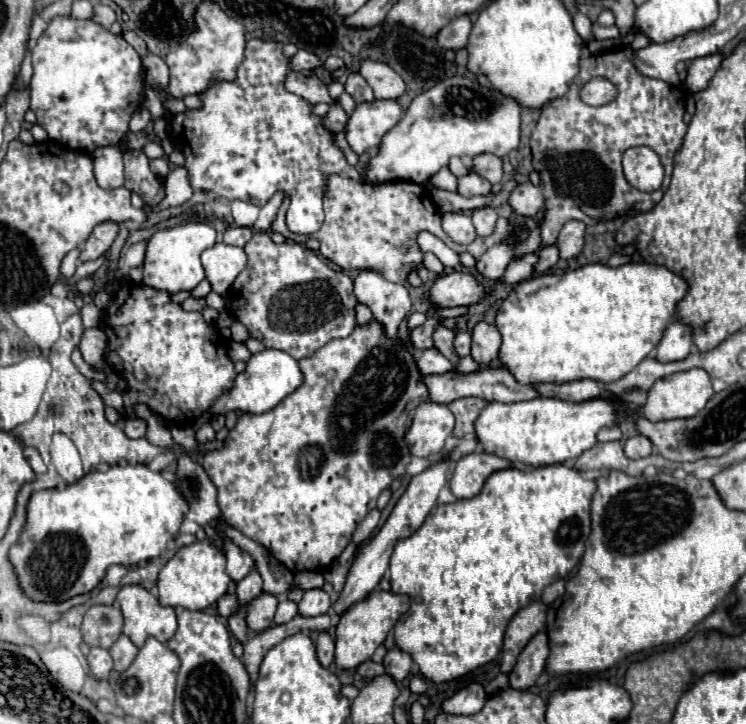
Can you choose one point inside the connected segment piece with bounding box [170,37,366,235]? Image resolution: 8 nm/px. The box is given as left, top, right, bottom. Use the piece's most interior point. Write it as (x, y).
(251, 138)

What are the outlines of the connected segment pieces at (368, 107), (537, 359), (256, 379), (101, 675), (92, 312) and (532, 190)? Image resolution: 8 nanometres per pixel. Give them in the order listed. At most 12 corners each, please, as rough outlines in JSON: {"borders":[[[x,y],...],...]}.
{"borders":[[[398,101],[360,103],[346,139],[376,149],[402,115]],[[650,263],[516,285],[498,357],[522,385],[618,381],[688,289]],[[278,349],[252,355],[210,413],[266,413],[304,383]],[[92,647],[88,665],[98,679],[106,679],[112,657],[106,649]],[[94,303],[80,309],[84,327],[96,327],[102,321],[102,311]],[[532,183],[512,191],[510,205],[520,217],[536,217],[544,195]]]}

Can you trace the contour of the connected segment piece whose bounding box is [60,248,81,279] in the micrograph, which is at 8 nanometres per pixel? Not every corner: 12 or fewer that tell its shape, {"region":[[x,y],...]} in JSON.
{"region":[[73,249],[62,260],[65,279],[74,275],[80,252]]}

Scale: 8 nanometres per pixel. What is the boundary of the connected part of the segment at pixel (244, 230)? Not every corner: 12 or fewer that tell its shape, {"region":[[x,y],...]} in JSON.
{"region":[[230,227],[222,241],[244,247],[252,239],[250,227]]}

